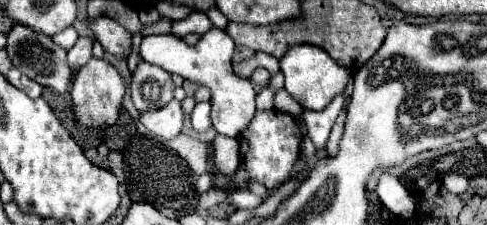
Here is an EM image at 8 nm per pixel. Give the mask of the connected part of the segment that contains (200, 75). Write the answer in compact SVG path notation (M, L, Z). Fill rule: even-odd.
M211 29L207 31L195 47L187 45L181 37L175 35L147 35L141 41L139 53L143 61L155 63L163 67L169 73L177 73L183 79L197 83L205 89L211 91L211 123L219 135L225 137L237 137L247 123L251 123L255 115L255 89L249 79L239 77L233 71L233 39L221 31L221 29Z

